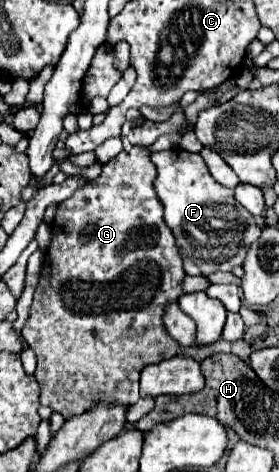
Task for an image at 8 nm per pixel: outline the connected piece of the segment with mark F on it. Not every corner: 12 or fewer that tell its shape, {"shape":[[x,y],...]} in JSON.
{"shape":[[153,152],[186,275],[242,265],[260,225],[200,153]]}

